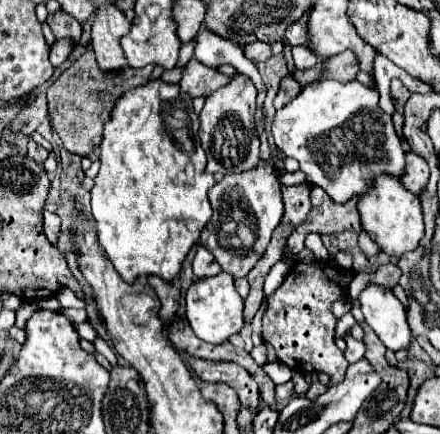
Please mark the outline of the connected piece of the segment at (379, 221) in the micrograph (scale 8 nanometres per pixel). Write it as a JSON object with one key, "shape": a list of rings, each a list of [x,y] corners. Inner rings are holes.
{"shape":[[[377,176],[373,180],[371,190],[359,198],[357,202],[359,214],[361,214],[361,226],[371,236],[371,240],[385,252],[387,256],[403,256],[405,252],[411,252],[419,246],[419,240],[423,238],[423,214],[421,204],[415,194],[411,194],[407,188],[403,188],[401,180],[395,176]]]}

